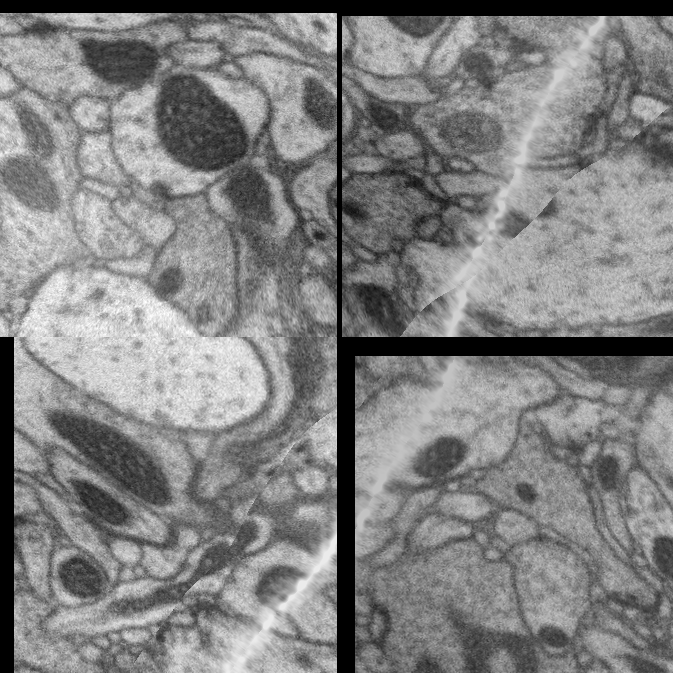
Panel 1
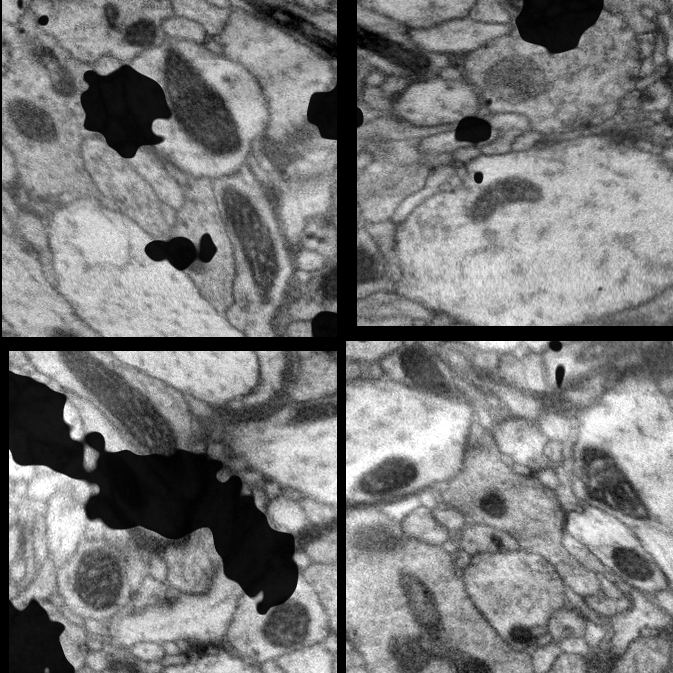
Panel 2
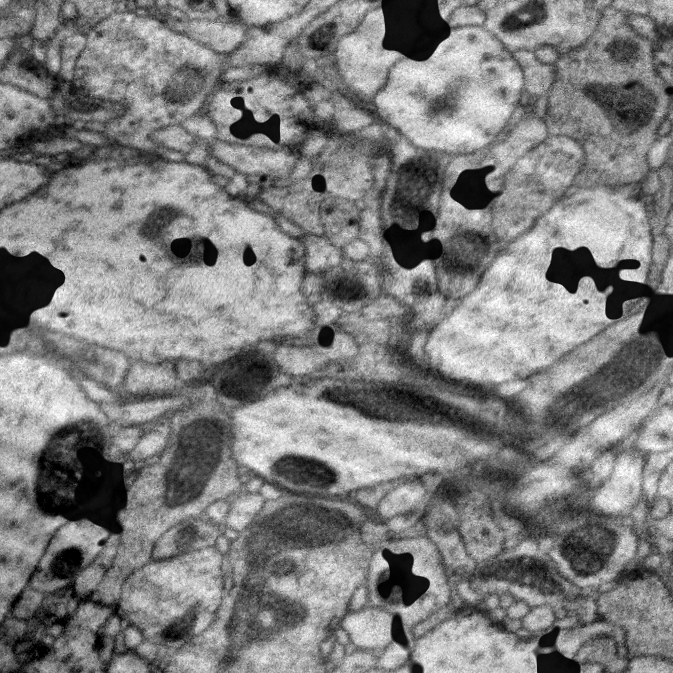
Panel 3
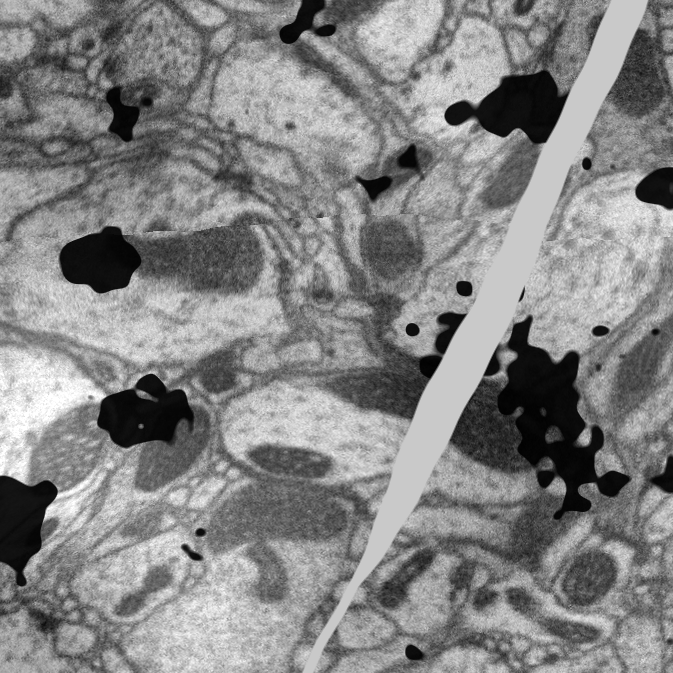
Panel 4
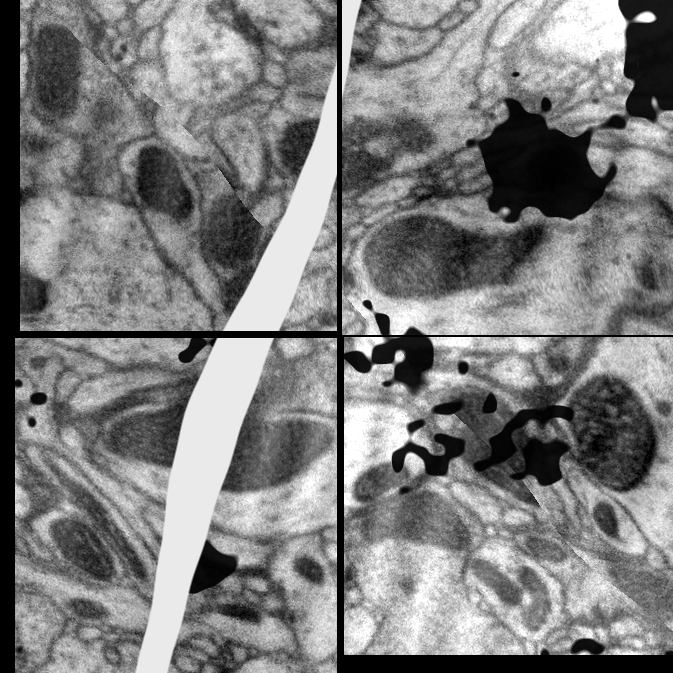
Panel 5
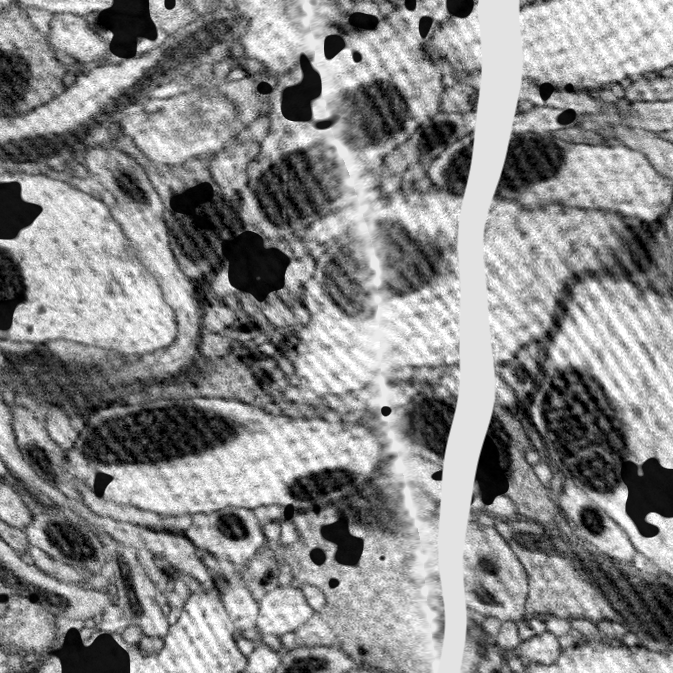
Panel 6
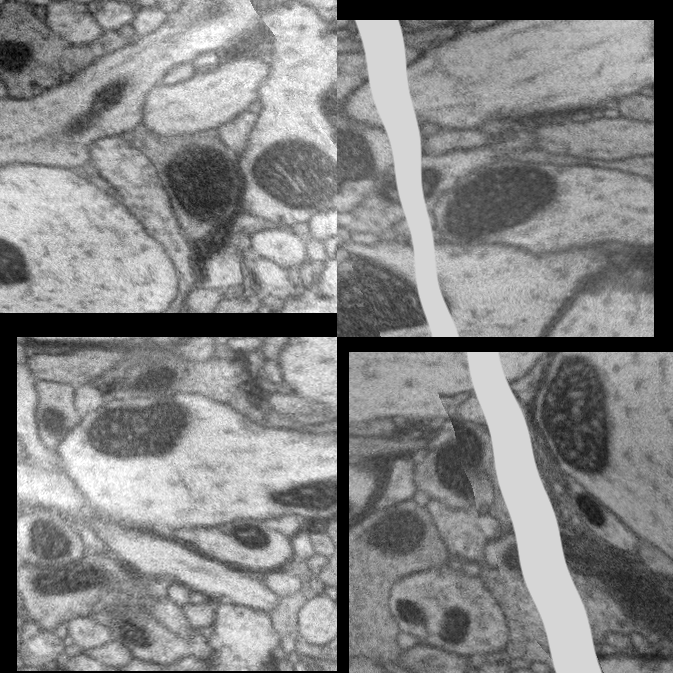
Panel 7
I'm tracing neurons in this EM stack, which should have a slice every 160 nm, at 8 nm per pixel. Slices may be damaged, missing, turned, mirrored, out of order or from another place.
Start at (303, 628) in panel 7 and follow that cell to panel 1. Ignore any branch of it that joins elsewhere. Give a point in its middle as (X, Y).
(319, 617)

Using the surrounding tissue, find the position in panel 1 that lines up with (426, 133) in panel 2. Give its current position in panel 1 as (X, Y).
(396, 173)

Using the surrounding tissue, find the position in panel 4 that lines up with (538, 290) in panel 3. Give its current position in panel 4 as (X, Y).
(534, 297)

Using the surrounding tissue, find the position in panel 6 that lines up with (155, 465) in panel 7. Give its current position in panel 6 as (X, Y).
(149, 472)

